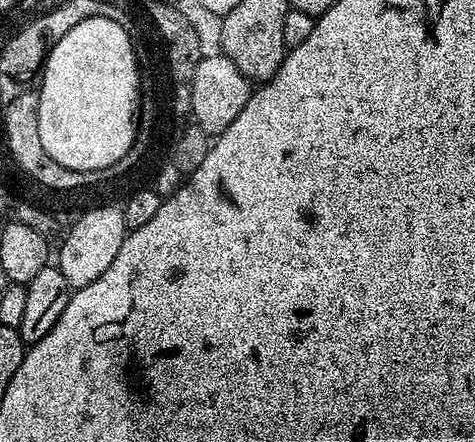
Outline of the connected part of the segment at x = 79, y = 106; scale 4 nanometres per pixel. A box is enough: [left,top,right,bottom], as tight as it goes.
[38,20,140,169]

